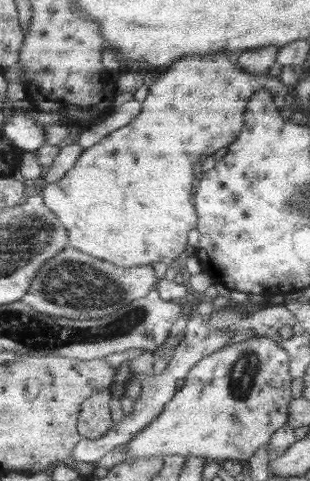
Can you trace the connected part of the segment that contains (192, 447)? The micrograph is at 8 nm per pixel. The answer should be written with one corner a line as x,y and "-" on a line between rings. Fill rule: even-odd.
253,336
242,343
224,346
190,369
163,412
126,444
124,461
175,454
184,458
197,456
204,460
233,459
246,463
260,445
270,443
273,433
286,425
291,386
289,355
275,341

